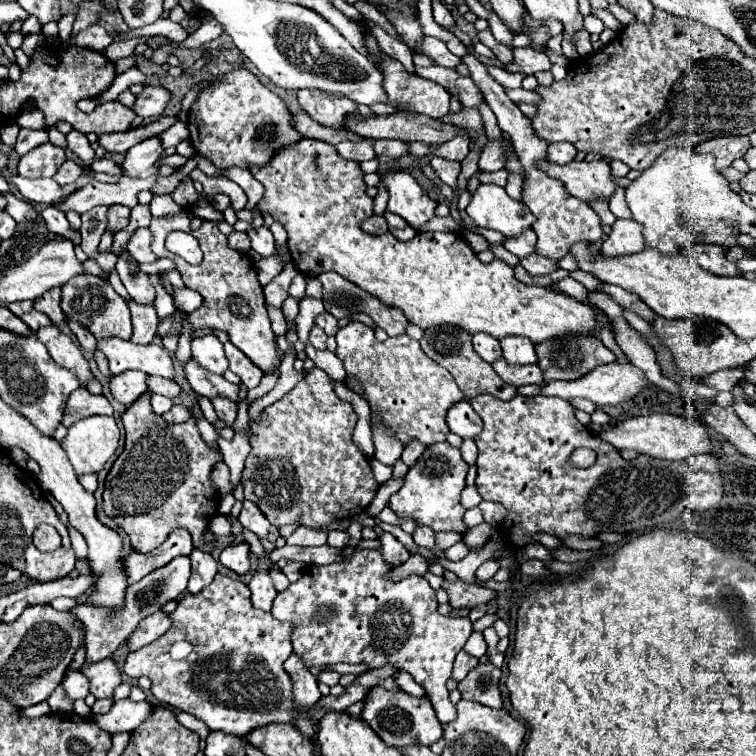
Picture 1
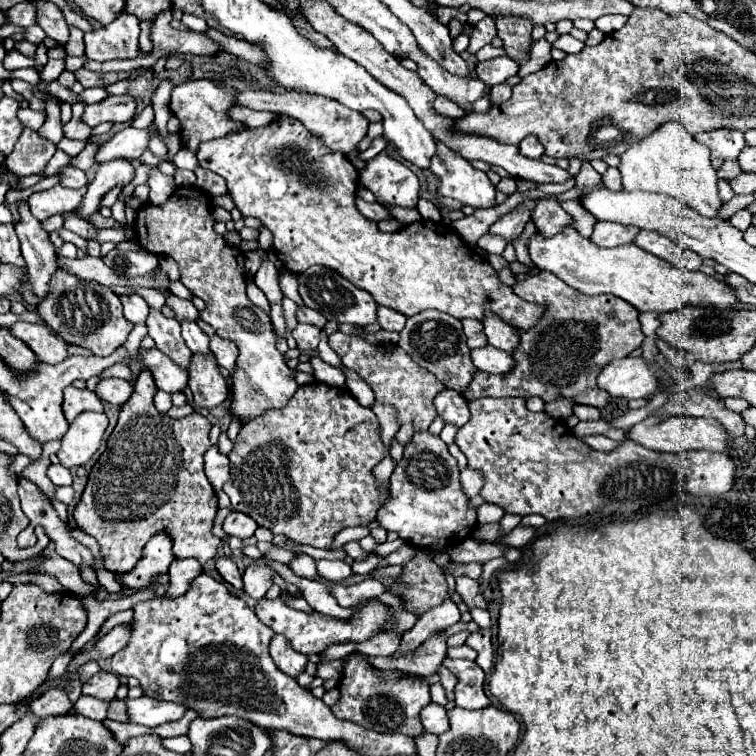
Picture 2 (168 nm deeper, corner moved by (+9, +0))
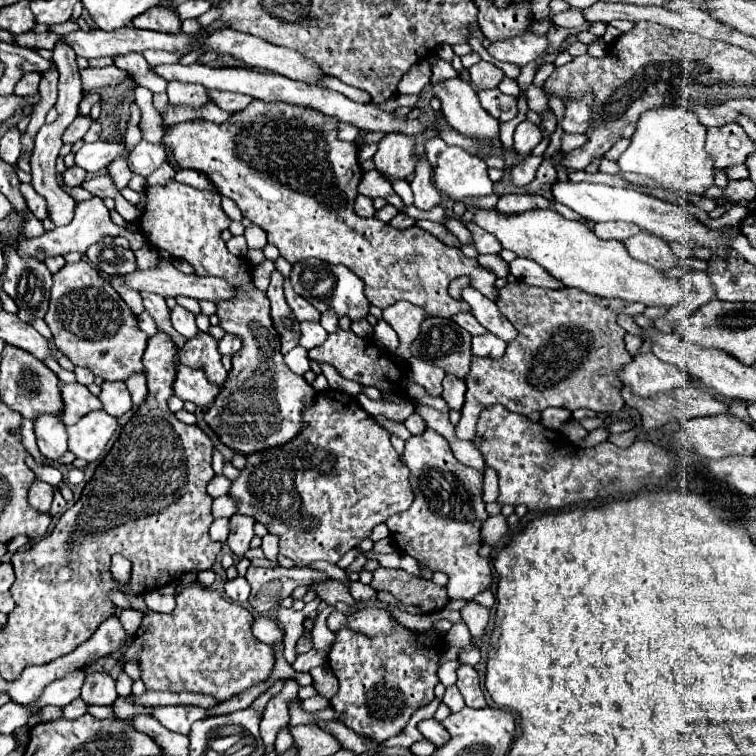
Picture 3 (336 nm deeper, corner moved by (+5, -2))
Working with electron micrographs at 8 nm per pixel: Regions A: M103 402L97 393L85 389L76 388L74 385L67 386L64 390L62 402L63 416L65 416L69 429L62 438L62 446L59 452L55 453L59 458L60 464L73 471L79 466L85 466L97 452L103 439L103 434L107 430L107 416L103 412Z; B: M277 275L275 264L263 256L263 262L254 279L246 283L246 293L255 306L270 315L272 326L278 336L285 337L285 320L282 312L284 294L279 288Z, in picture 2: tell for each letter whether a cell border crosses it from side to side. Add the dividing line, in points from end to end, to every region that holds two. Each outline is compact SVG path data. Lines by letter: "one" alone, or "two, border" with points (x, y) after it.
A: two, border (103, 413), (91, 410), (83, 411), (70, 425)
B: two, border (254, 279), (254, 284), (268, 300), (270, 314)

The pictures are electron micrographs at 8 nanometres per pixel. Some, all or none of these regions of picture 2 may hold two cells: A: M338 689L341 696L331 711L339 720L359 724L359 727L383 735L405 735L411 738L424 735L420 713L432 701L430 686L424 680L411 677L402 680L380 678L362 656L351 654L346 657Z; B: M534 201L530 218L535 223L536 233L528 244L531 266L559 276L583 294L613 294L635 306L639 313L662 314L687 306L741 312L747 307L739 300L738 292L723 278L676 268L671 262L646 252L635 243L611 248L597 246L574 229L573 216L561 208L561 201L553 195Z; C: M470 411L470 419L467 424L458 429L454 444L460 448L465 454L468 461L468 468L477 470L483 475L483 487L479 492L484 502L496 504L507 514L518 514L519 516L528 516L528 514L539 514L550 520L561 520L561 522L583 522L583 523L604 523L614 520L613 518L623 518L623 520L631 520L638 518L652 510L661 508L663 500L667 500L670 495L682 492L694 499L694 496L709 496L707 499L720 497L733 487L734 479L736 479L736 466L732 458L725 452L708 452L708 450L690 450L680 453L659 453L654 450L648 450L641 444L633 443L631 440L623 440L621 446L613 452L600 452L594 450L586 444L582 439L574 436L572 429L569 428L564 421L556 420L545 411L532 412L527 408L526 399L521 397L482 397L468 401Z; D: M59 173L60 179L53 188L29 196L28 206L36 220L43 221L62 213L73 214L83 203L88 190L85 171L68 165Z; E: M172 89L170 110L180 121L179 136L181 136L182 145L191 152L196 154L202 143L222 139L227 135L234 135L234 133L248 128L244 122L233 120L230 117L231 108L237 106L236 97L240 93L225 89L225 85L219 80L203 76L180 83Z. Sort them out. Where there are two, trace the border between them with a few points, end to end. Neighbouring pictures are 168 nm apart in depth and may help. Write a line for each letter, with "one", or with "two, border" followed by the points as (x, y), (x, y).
A: one
B: two, border (573, 228), (564, 228), (557, 234), (546, 238), (536, 233)
C: one
D: two, border (58, 183), (72, 188), (87, 185)
E: one

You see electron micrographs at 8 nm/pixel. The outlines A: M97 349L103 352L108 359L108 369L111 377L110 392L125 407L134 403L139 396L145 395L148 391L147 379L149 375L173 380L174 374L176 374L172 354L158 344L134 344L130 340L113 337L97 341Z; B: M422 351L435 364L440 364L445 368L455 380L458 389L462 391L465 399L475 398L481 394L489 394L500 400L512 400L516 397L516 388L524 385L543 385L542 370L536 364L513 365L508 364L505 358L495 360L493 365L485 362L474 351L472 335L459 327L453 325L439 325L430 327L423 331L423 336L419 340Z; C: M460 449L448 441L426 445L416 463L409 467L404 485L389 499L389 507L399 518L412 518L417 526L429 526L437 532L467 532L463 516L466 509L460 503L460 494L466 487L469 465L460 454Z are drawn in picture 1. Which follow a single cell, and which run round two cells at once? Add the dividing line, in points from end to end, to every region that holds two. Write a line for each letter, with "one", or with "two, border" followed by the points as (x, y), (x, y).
A: two, border (148, 375), (139, 370), (127, 370), (110, 376)
B: two, border (493, 365), (493, 369), (502, 379), (507, 383), (517, 386)
C: one

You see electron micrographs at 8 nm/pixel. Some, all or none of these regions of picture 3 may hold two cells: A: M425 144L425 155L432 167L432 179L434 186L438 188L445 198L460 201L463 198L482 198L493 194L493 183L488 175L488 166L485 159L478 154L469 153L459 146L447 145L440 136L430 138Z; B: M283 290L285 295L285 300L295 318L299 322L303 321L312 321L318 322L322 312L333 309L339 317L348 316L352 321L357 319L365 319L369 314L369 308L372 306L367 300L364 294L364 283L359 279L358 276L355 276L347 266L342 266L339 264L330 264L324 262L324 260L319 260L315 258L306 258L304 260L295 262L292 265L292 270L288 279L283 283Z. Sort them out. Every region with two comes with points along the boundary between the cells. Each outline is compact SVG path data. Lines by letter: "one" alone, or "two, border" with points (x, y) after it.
A: one
B: two, border (288, 278), (292, 288), (307, 299), (320, 313)

